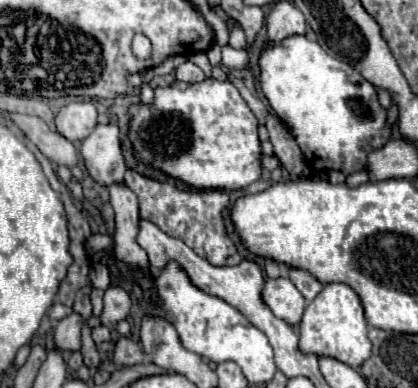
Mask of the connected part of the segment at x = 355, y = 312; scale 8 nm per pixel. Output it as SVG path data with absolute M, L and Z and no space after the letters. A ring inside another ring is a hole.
M326 284L324 290L306 306L300 322L300 352L330 356L352 368L360 368L372 354L366 334L364 308L358 294L346 284Z

